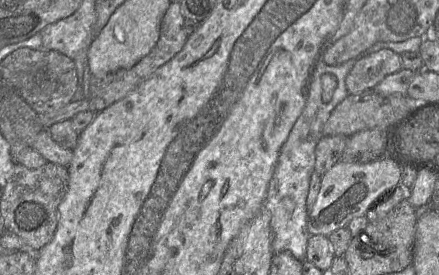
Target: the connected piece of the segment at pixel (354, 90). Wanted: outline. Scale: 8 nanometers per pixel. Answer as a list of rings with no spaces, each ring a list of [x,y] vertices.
[[[382,49],[355,63],[346,76],[346,88],[350,95],[360,94],[401,69],[401,56],[392,50]]]

